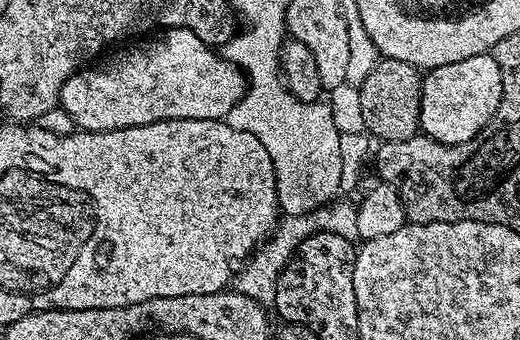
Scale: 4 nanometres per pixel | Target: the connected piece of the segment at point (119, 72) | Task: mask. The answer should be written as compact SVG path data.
M165 28L156 36L114 50L117 50L114 54L106 53L96 64L78 70L65 81L61 89L60 109L65 109L77 125L74 127L82 131L107 132L155 124L159 120L225 120L247 91L247 78L241 67L229 62L190 30Z

